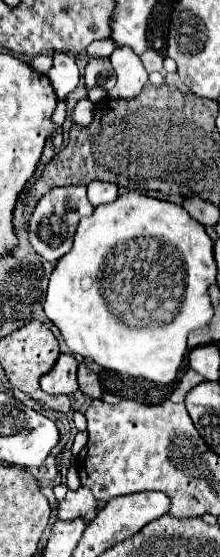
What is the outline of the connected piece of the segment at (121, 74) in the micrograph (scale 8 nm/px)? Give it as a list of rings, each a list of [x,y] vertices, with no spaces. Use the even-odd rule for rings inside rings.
[[[118,47],[110,55],[112,67],[118,73],[118,83],[112,91],[108,91],[108,97],[122,97],[130,99],[140,93],[140,89],[148,81],[148,73],[140,61],[140,57],[130,47]]]

